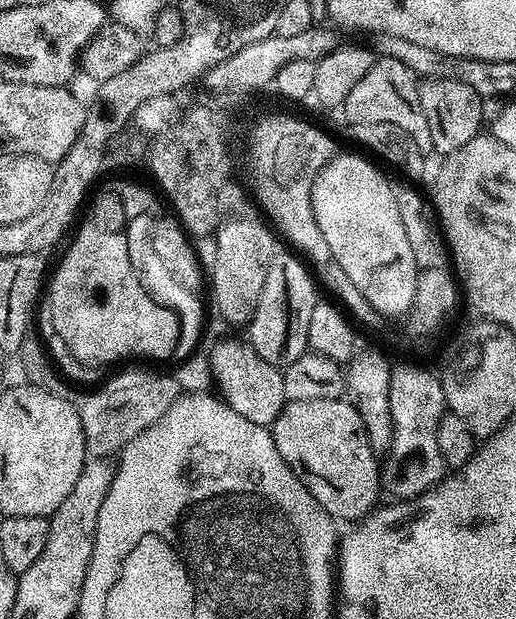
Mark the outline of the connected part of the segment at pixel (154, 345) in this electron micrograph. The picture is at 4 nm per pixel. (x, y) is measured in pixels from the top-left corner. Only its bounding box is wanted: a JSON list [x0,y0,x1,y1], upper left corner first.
[49,183,179,369]

